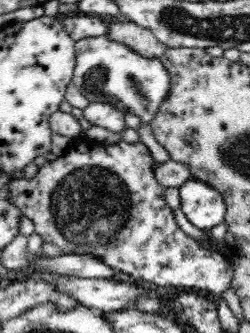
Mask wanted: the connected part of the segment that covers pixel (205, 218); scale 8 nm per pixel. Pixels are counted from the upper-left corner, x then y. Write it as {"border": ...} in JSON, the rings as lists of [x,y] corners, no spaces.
{"border":[[[191,179],[180,188],[181,210],[198,230],[210,230],[226,218],[224,197],[208,183]]]}

